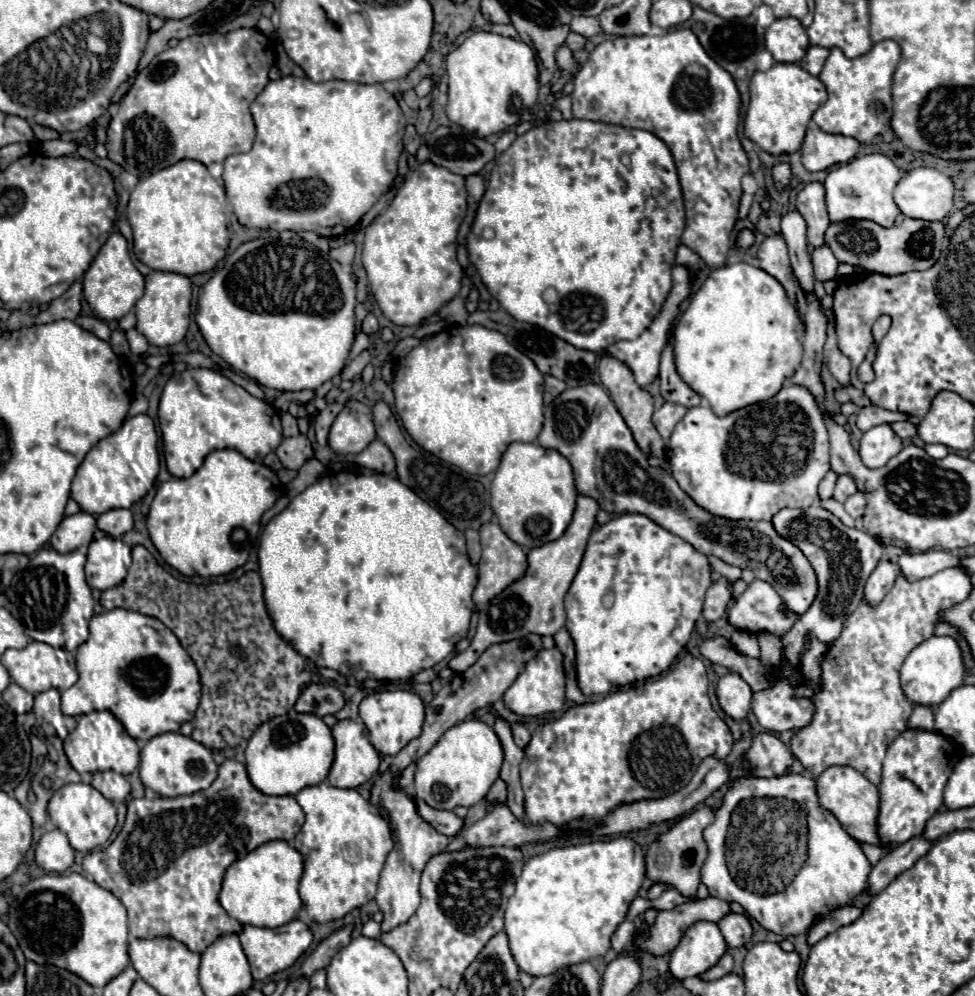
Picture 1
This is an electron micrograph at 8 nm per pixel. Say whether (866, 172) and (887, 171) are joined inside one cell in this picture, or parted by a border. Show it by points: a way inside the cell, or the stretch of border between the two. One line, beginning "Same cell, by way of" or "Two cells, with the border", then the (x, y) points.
Same cell, by way of (874, 176)

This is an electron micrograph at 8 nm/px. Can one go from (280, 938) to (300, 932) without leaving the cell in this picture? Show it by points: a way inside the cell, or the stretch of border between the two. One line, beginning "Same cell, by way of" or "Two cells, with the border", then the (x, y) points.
Same cell, by way of (295, 940)

